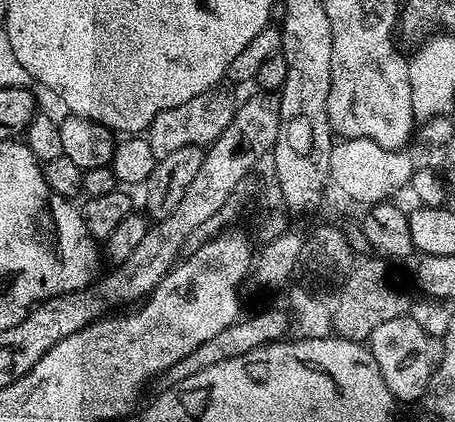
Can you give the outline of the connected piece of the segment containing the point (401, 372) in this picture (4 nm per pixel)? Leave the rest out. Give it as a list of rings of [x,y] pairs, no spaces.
[[[401,315],[394,319],[386,319],[386,323],[382,323],[379,327],[374,327],[374,331],[368,336],[367,346],[372,350],[374,355],[374,363],[378,363],[378,371],[382,371],[382,379],[386,379],[386,387],[390,390],[393,398],[397,402],[416,401],[419,402],[428,384],[432,381],[432,370],[434,368],[434,353],[432,357],[432,349],[430,338],[425,331],[423,324],[419,320],[416,321],[409,315]]]

